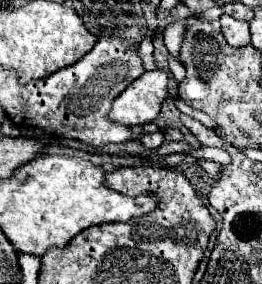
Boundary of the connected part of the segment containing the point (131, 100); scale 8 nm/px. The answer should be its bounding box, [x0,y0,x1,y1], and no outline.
[107,70,169,126]

